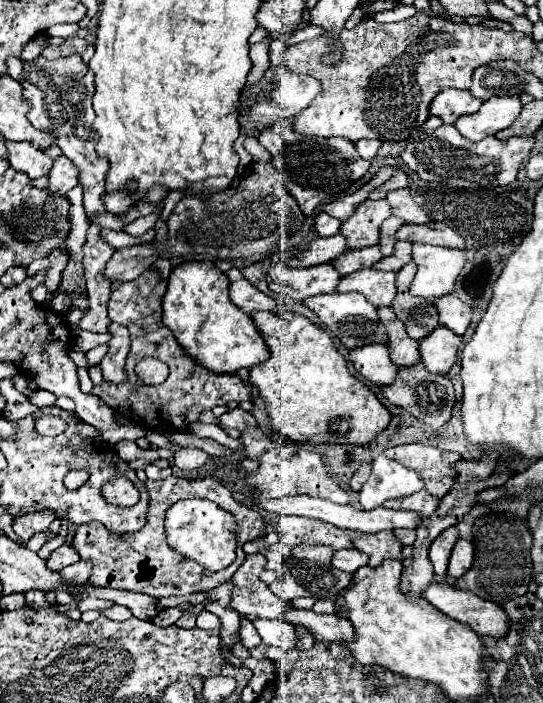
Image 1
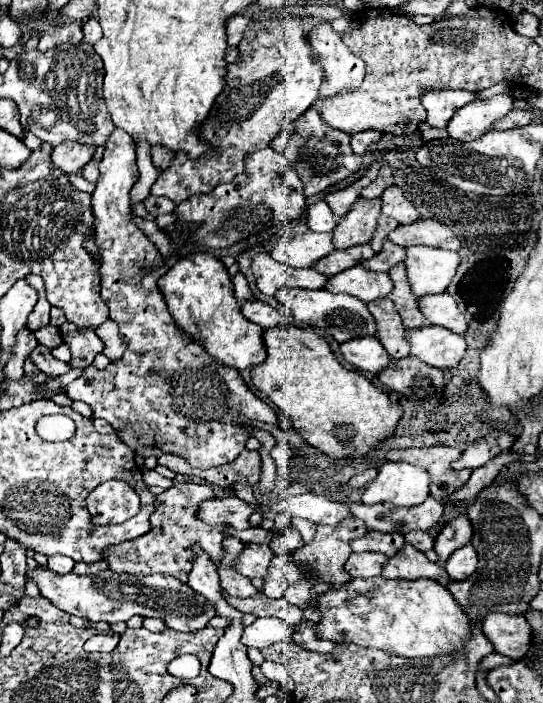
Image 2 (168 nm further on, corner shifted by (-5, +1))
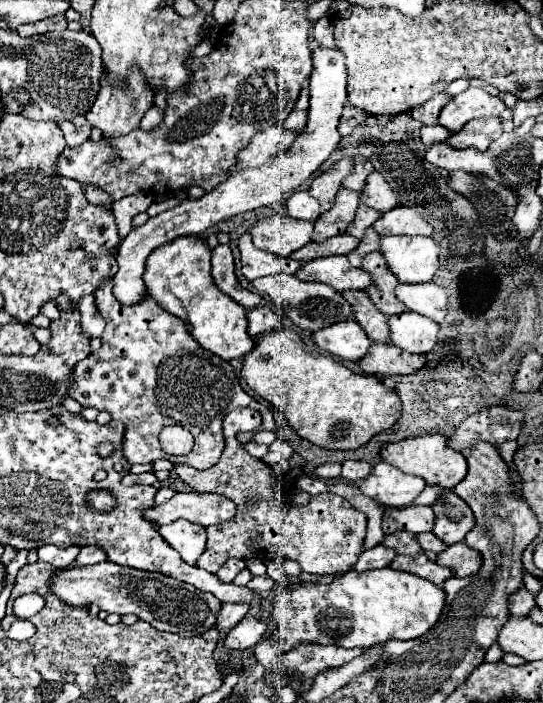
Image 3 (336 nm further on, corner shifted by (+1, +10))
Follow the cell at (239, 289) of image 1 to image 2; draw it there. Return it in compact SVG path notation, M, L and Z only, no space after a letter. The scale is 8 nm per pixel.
M250 298L248 302L244 302L244 304L242 304L242 314L244 314L250 322L262 326L264 330L280 324L280 314L278 314L278 310L272 308L270 304L258 300L258 298Z

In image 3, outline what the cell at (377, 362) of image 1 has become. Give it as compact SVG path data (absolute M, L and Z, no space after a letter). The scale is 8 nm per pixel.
M354 319L340 321L336 325L320 329L312 333L312 339L320 349L348 361L362 359L372 345L368 335L362 331L362 327Z

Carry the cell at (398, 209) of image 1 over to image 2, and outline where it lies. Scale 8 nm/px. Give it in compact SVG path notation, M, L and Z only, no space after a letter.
M400 186L386 188L380 198L382 198L382 214L396 218L400 224L412 224L420 218L416 206L404 196Z

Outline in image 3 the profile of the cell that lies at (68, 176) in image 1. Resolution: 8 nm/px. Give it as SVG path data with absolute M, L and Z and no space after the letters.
M78 115L70 121L58 121L58 127L62 129L64 139L70 147L76 147L82 141L86 141L90 137L90 129L92 129L92 125L88 123L88 119L84 115Z

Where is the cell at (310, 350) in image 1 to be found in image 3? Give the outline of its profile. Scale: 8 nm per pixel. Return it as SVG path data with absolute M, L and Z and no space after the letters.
M276 329L262 335L256 347L244 357L240 375L252 391L256 391L262 399L270 401L276 409L284 413L290 427L302 439L308 439L310 443L324 449L348 451L366 445L374 435L390 429L398 421L402 409L396 391L388 389L378 377L354 373L352 369L344 367L340 361L334 361L332 357L322 357L320 353L308 353L300 335L288 329Z

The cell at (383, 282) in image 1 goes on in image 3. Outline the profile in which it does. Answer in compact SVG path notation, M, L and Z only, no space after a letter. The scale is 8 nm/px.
M344 255L338 257L318 257L314 261L304 263L298 273L294 273L302 281L318 281L330 285L339 292L343 290L364 290L370 285L370 275L362 269L350 267Z

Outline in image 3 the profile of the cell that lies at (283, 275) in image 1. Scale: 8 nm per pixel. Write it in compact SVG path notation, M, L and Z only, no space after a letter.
M250 233L240 235L238 249L240 249L240 261L242 261L240 271L248 281L264 277L264 275L274 275L274 273L296 273L302 267L300 261L284 259L280 255L272 255L272 253L256 249Z

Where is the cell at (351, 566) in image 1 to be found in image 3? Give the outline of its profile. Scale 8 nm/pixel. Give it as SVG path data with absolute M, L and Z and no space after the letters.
M378 545L370 551L364 551L360 555L360 559L356 561L354 569L356 571L368 571L368 569L382 569L382 567L390 567L390 561L394 561L398 553L394 553L394 549Z

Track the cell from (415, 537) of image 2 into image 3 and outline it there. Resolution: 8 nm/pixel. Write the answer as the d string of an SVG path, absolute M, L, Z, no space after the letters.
M420 533L418 541L422 545L424 551L434 551L434 553L442 553L446 549L446 543L442 543L438 537L434 537L432 533Z

